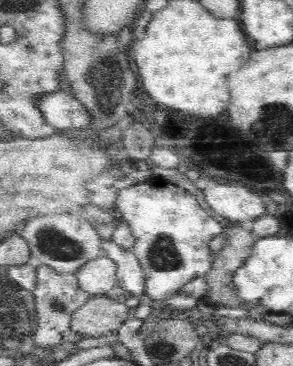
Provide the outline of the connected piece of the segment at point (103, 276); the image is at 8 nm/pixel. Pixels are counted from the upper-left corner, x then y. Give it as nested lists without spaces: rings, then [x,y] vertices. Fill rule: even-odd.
[[[104,256],[87,262],[76,273],[76,278],[81,290],[91,297],[106,295],[118,284],[117,270],[115,262]]]

